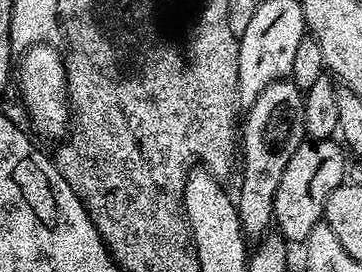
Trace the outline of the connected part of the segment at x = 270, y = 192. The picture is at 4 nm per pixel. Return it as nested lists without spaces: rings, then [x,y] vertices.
[[[283,79],[269,84],[245,112],[244,121],[246,117],[246,126],[243,129],[241,126],[240,129],[240,145],[241,148],[242,145],[245,148],[242,153],[242,190],[236,193],[236,204],[242,231],[251,238],[261,238],[271,228],[274,220],[276,187],[280,185],[280,179],[288,167],[288,159],[292,159],[294,152],[304,143],[304,130],[302,127],[302,120],[304,119],[303,98],[303,90],[293,80]]]

